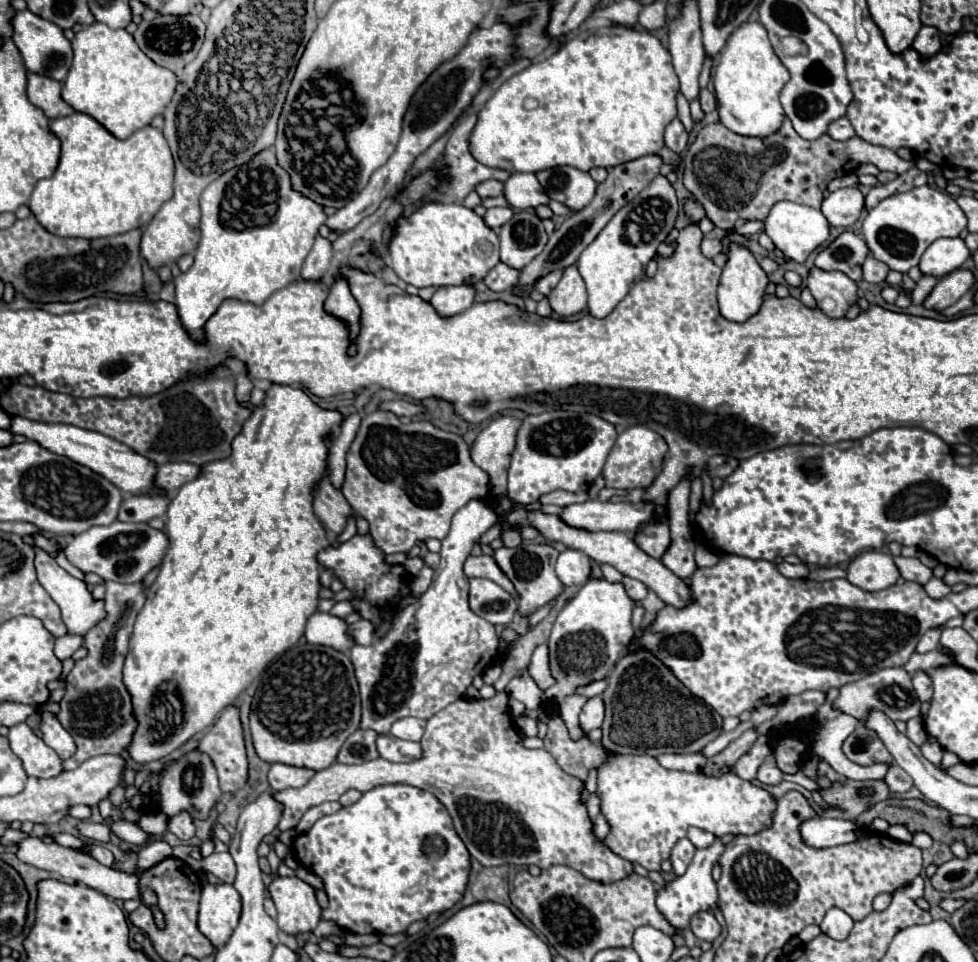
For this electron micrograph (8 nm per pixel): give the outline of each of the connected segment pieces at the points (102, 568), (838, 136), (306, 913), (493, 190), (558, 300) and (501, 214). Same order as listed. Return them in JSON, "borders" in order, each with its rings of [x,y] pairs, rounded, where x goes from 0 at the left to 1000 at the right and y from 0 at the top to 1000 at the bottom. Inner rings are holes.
{"borders":[[[[115,543],[112,547],[96,547],[80,557],[74,557],[67,568],[67,580],[84,595],[96,595],[106,603],[125,607],[143,605],[155,590],[164,588],[172,572],[172,557],[151,545]],[[131,584],[131,586],[129,586]]],[[[857,123],[857,125],[849,127],[847,139],[849,139],[853,146],[869,146],[869,143],[875,141],[873,135],[871,135],[871,129],[867,127],[867,123]]],[[[282,911],[274,921],[274,927],[282,940],[284,965],[290,971],[319,969],[327,958],[327,942],[321,931],[321,923],[307,913]]],[[[495,187],[487,193],[487,200],[491,202],[491,206],[499,206],[499,204],[511,204],[513,202],[513,191],[509,187]]],[[[589,274],[577,279],[573,293],[569,295],[569,299],[564,301],[564,306],[560,310],[562,310],[564,322],[575,331],[597,322],[601,308],[599,308],[599,297],[597,297],[597,291],[595,291]]],[[[499,216],[497,218],[497,222],[495,222],[495,233],[499,235],[499,237],[511,237],[511,235],[515,235],[515,231],[519,231],[521,227],[524,227],[524,218],[521,216]]]]}

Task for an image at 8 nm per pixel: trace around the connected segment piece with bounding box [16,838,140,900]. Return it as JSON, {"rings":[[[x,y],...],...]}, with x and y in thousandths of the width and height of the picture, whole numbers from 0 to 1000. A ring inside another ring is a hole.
{"rings":[[[25,871],[22,875],[18,875],[18,892],[27,898],[33,898],[37,902],[45,902],[49,904],[55,913],[59,915],[70,915],[70,917],[86,917],[88,921],[112,931],[112,933],[121,933],[121,936],[133,936],[133,933],[143,933],[141,927],[141,911],[143,909],[127,909],[127,906],[119,906],[110,900],[102,900],[102,896],[98,896],[96,892],[78,886],[74,881],[65,881],[61,877],[45,877],[41,871]]]}

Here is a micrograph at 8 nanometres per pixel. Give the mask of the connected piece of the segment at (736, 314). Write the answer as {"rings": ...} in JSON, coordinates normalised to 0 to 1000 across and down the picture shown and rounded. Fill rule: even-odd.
{"rings":[[[746,252],[742,266],[744,266],[744,270],[742,270],[742,277],[738,279],[738,287],[736,287],[736,295],[734,295],[736,326],[744,333],[761,335],[777,322],[779,310],[783,304],[783,295],[785,295],[785,287],[779,281],[779,277],[775,274],[775,270],[771,268],[771,264],[765,258],[761,258],[759,254]]]}

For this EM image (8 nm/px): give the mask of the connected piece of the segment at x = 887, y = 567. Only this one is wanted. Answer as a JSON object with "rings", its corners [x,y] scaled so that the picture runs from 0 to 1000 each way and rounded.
{"rings":[[[888,572],[877,576],[867,588],[867,603],[888,615],[904,613],[920,601],[920,595],[910,576]]]}

